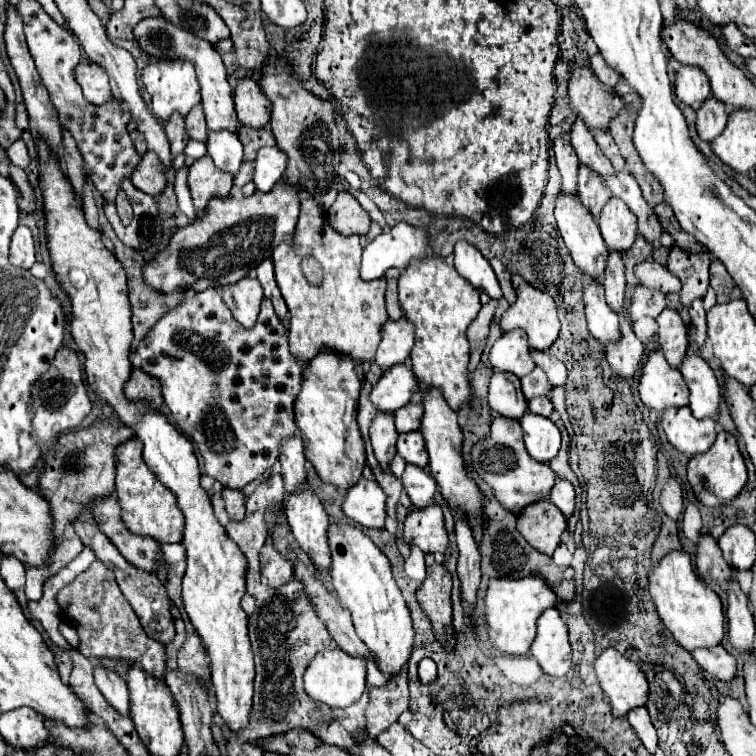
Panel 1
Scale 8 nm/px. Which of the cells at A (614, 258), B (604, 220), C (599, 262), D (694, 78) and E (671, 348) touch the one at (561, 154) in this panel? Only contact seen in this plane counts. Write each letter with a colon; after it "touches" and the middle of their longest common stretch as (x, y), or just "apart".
A: apart
B: apart
C: touches (568, 194)
D: apart
E: apart

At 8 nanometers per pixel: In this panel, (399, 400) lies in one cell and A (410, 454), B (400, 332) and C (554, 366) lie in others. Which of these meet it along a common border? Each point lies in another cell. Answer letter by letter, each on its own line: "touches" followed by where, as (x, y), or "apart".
A: apart
B: touches (393, 365)
C: apart

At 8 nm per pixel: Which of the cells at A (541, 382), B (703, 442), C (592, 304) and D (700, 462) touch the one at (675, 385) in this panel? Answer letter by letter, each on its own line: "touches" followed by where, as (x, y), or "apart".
A: apart
B: touches (674, 407)
C: apart
D: apart

